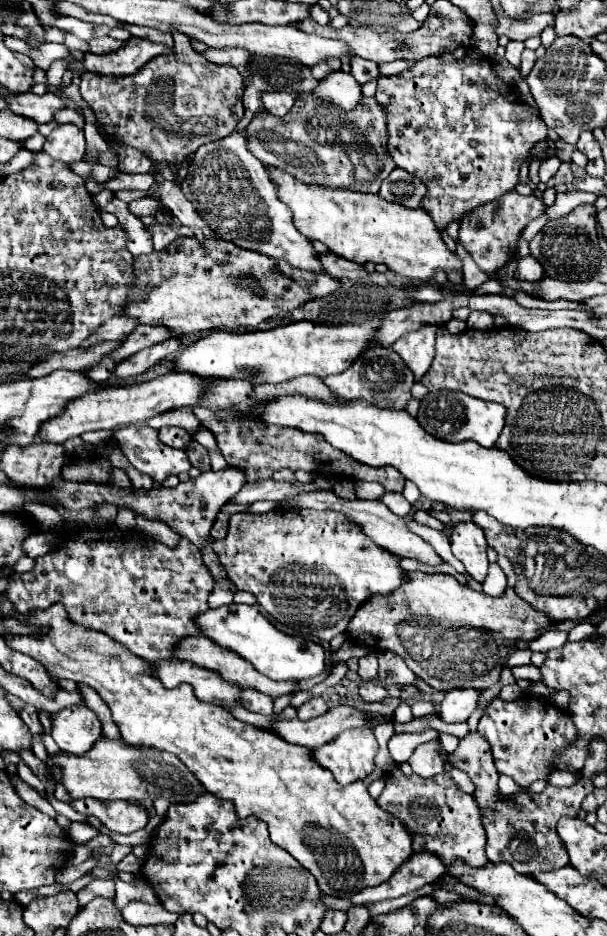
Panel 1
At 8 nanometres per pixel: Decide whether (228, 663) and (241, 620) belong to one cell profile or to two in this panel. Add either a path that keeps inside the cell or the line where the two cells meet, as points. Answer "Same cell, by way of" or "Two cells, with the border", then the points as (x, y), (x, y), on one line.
Two cells, with the border (201, 635), (209, 638), (209, 641), (221, 646), (224, 650), (229, 650), (240, 656), (240, 658), (247, 660), (265, 677), (277, 681), (299, 682)

